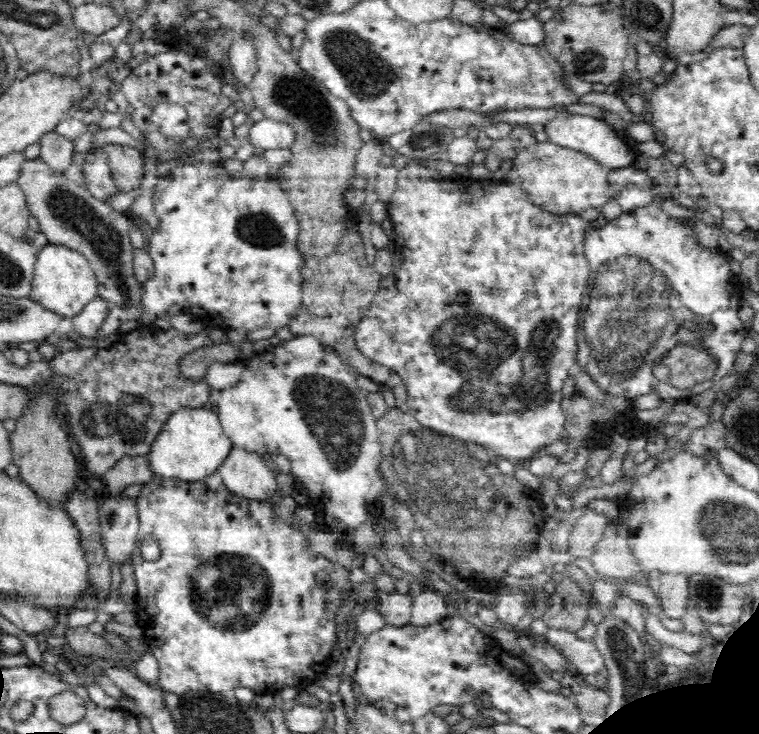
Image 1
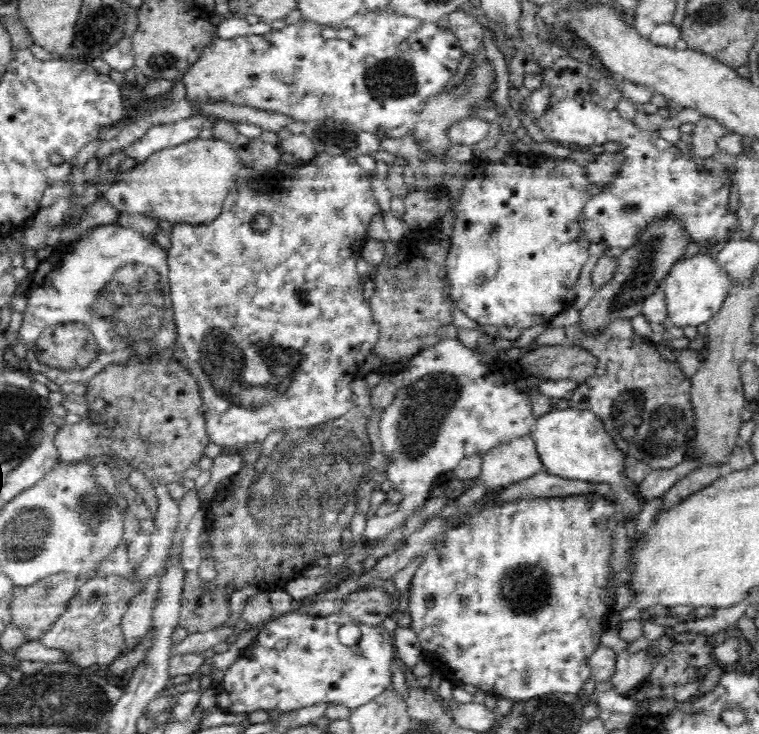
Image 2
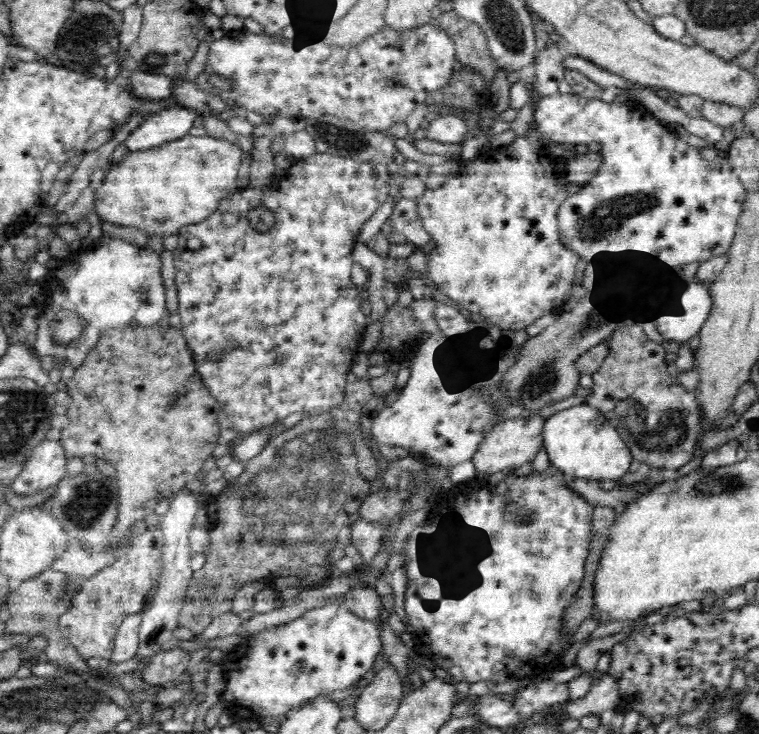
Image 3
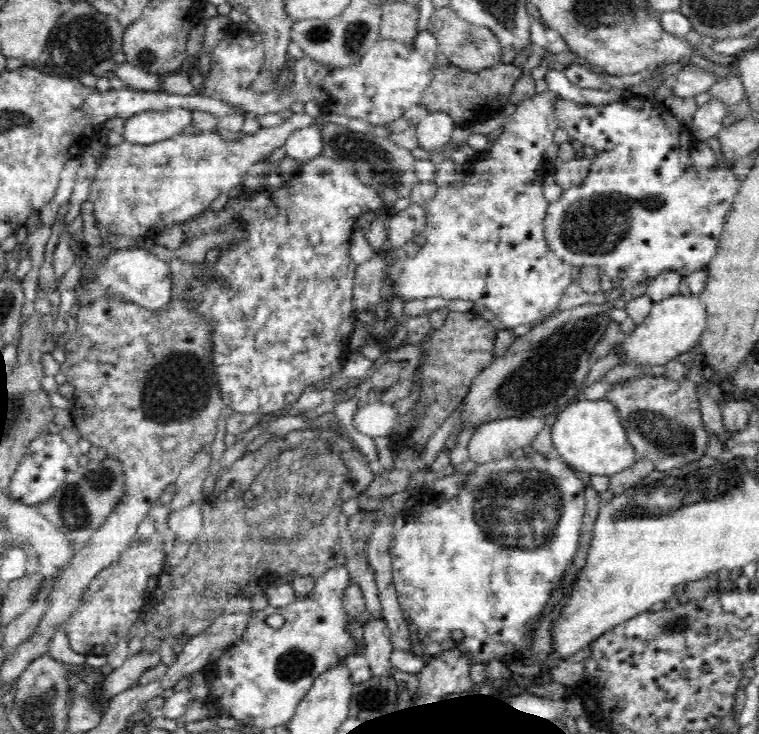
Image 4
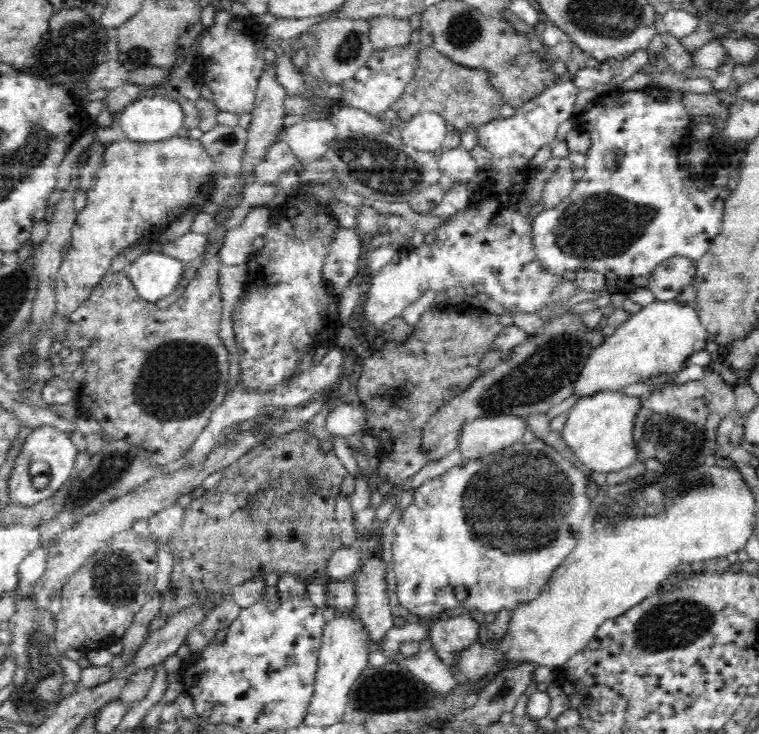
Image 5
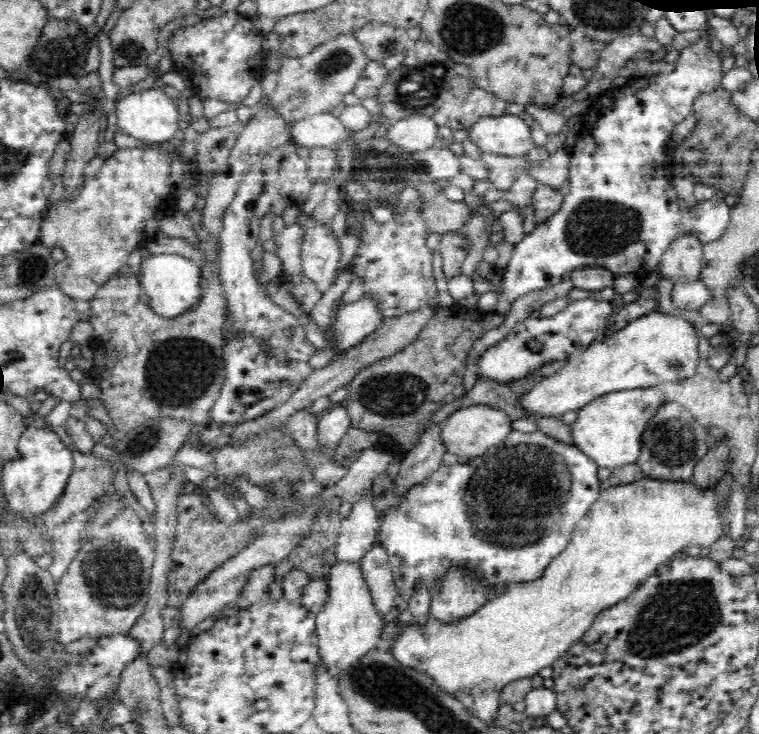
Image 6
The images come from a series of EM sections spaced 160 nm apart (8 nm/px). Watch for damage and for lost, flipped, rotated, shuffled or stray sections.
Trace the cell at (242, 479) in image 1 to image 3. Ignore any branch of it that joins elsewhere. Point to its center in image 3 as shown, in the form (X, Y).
(513, 444)

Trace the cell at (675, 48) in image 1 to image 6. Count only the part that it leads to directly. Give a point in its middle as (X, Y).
(8, 27)

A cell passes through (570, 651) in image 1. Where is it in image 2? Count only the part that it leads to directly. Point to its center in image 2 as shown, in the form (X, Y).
(203, 642)

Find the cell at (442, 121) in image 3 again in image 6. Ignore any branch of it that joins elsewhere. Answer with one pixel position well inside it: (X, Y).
(414, 133)

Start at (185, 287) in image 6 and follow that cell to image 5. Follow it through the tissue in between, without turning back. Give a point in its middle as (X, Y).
(155, 275)

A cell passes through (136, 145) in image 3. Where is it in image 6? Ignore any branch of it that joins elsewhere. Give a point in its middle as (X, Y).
(151, 115)

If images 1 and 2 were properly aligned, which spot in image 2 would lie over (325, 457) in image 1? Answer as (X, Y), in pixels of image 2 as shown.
(433, 457)

